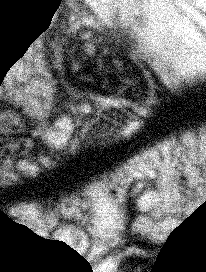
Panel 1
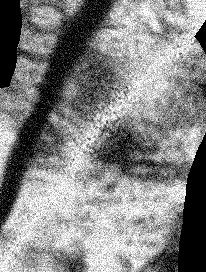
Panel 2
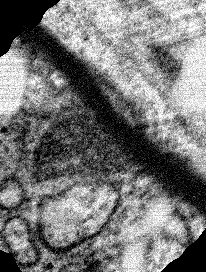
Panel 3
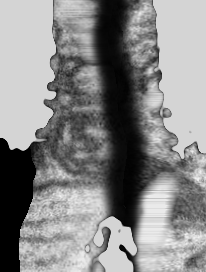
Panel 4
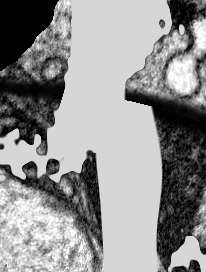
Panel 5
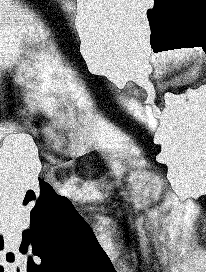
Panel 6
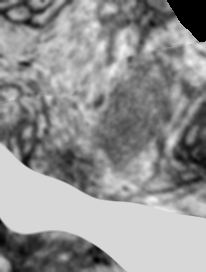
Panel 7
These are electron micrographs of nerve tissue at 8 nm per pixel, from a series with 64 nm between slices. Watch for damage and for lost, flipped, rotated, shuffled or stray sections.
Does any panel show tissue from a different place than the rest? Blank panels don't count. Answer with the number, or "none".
6

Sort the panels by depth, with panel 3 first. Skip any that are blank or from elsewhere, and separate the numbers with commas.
3, 5, 4, 1, 2, 7

